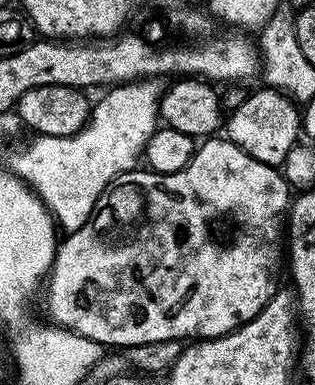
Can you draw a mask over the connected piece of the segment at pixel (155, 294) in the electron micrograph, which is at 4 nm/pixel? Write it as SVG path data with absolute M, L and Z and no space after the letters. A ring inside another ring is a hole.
M208 138L203 141L204 144L195 149L192 153L188 164L182 166L177 172L153 172L151 170L133 170L130 172L124 172L120 176L117 176L112 181L107 192L102 197L102 203L97 207L92 219L86 222L86 226L82 226L78 230L67 233L56 245L56 259L52 262L52 270L46 280L46 292L48 288L48 312L53 321L59 327L69 328L71 332L77 332L79 336L85 336L90 338L101 346L107 346L107 344L113 344L116 348L121 350L127 350L130 348L143 348L145 346L164 346L167 345L169 340L179 340L181 342L191 341L193 338L196 340L212 340L216 336L225 336L227 332L233 332L239 324L244 324L248 320L254 319L254 317L260 313L261 309L264 308L266 302L271 296L274 295L274 287L272 288L272 267L276 264L276 243L281 243L282 240L282 217L285 215L286 209L290 204L290 190L286 185L283 175L273 165L263 164L258 162L258 158L250 158L250 154L246 154L244 150L238 146L234 146L226 138Z

